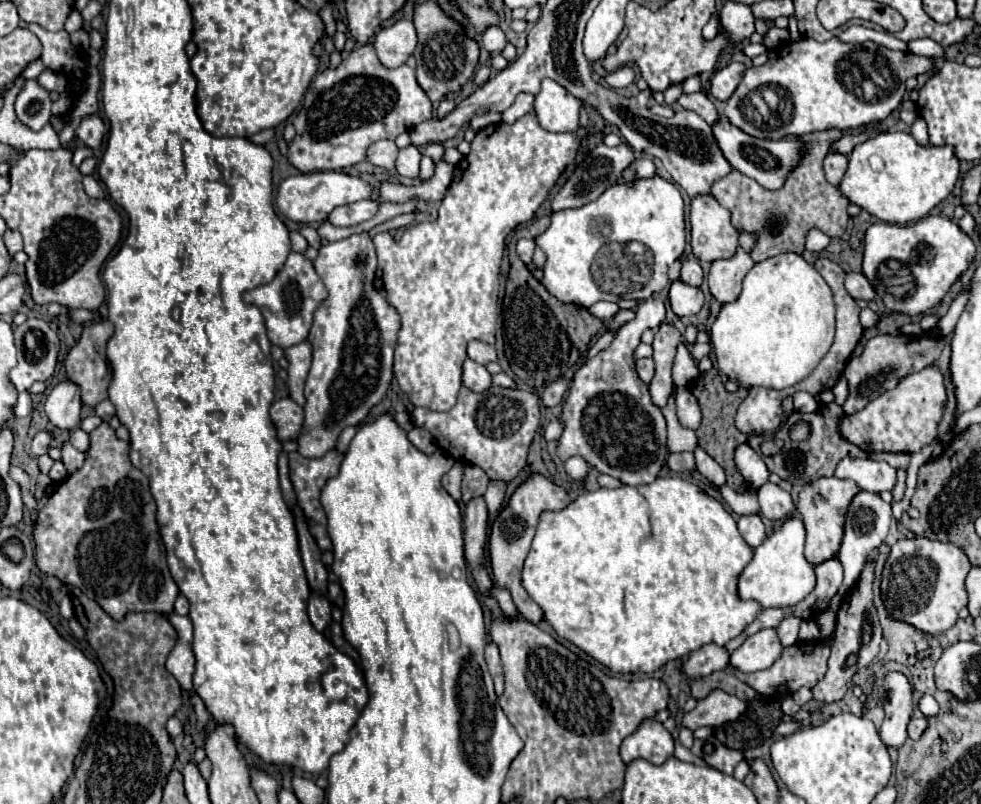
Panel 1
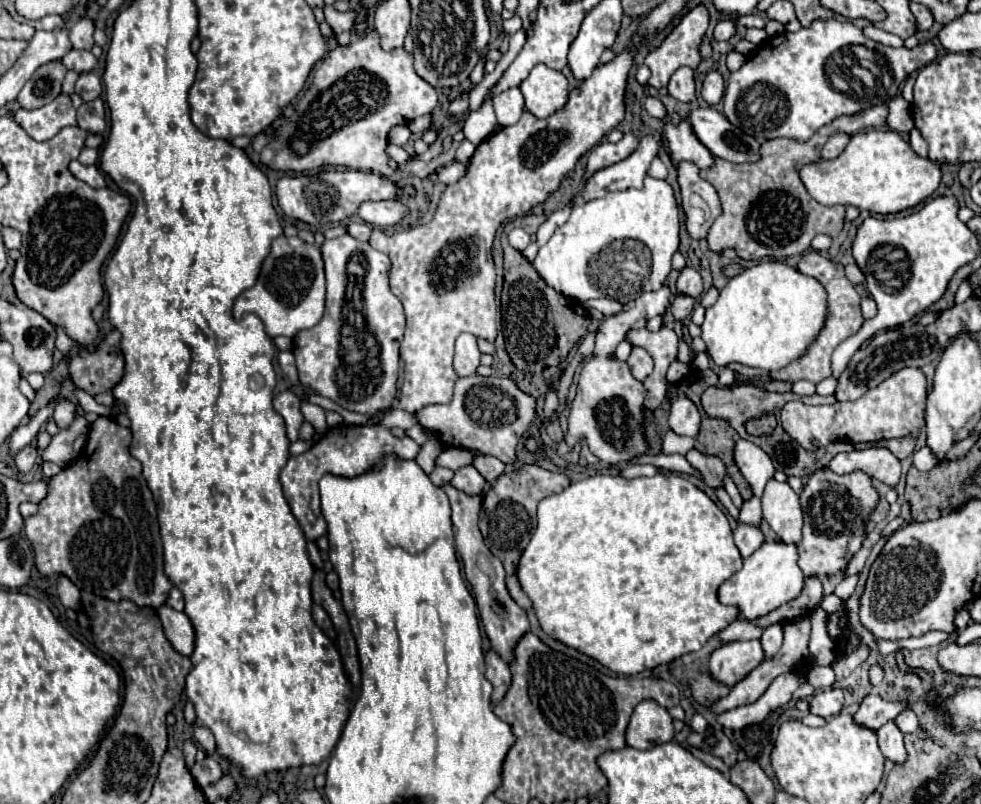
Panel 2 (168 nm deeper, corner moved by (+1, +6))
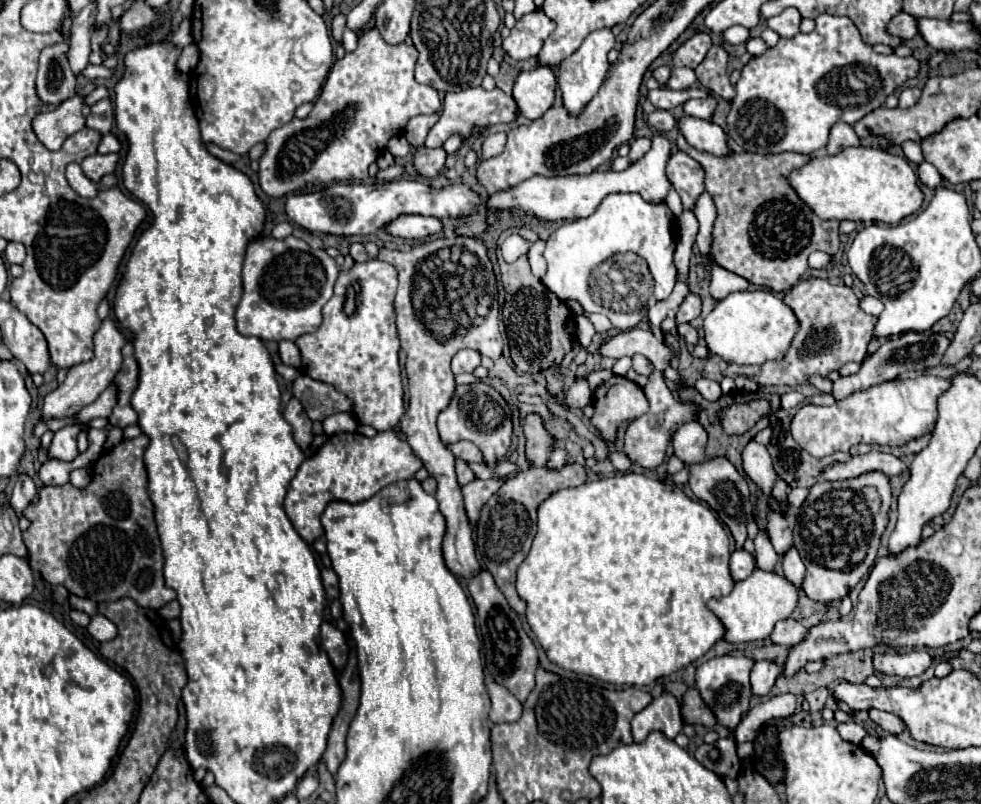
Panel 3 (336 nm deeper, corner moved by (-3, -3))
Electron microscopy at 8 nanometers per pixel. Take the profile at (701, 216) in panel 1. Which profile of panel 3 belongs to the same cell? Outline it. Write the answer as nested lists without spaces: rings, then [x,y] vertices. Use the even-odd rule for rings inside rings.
[[[676,151],[668,159],[668,181],[682,197],[686,211],[694,211],[698,197],[704,193],[704,171],[686,153]]]

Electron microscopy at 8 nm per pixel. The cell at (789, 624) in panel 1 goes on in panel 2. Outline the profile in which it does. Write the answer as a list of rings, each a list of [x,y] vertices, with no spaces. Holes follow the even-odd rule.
[[[772,624],[766,628],[766,632],[762,634],[760,642],[762,642],[762,650],[764,650],[764,658],[772,658],[780,646],[782,646],[782,624]]]

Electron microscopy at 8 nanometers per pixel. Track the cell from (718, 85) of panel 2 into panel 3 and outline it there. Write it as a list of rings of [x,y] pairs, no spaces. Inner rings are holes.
[[[708,95],[706,99],[690,99],[684,103],[684,113],[700,119],[710,119],[712,113],[716,111],[718,101],[714,95]]]

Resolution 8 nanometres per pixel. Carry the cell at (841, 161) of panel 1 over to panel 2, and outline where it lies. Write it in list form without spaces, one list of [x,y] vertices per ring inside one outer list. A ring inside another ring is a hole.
[[[842,132],[830,136],[828,142],[822,148],[822,158],[836,158],[846,148],[848,140],[850,140],[850,136],[848,134],[842,134]]]

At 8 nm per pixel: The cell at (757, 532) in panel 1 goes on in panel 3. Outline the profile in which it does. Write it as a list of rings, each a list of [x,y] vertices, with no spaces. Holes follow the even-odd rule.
[[[736,549],[736,551],[732,553],[730,571],[732,571],[732,575],[734,575],[734,581],[746,579],[754,569],[756,569],[756,557],[754,557],[752,553],[748,553],[746,549]]]

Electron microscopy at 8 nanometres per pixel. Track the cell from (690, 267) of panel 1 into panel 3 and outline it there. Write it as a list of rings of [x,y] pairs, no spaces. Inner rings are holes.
[[[688,293],[676,313],[676,323],[690,323],[700,315],[700,311],[702,311],[702,297],[696,293]]]

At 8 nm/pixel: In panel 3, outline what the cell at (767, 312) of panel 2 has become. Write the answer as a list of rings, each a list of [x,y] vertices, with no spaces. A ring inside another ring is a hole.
[[[770,289],[736,291],[718,301],[712,313],[704,319],[704,339],[708,351],[726,363],[762,365],[766,361],[780,361],[786,357],[792,339],[800,329],[800,321],[792,307]]]

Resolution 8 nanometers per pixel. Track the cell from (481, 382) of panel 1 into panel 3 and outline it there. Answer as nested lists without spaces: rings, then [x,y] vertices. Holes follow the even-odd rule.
[[[474,349],[458,351],[454,355],[454,359],[452,359],[454,375],[458,375],[458,373],[472,373],[480,365],[480,359],[482,359],[482,355],[478,351],[474,351]]]

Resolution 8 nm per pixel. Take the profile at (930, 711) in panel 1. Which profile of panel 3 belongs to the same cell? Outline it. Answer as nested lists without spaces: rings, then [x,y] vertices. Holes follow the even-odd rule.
[[[856,721],[840,723],[840,725],[836,727],[836,731],[838,731],[838,735],[840,735],[842,739],[846,739],[846,741],[850,741],[850,743],[854,743],[854,745],[860,745],[862,739],[864,739],[866,735],[870,735],[870,731],[868,731],[864,725],[856,723]]]

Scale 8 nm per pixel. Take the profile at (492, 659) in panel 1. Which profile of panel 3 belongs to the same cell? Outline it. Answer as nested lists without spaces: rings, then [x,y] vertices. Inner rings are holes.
[[[486,675],[486,687],[492,699],[490,709],[490,721],[492,723],[512,723],[518,721],[522,715],[522,703],[500,683],[492,679],[492,675]]]

